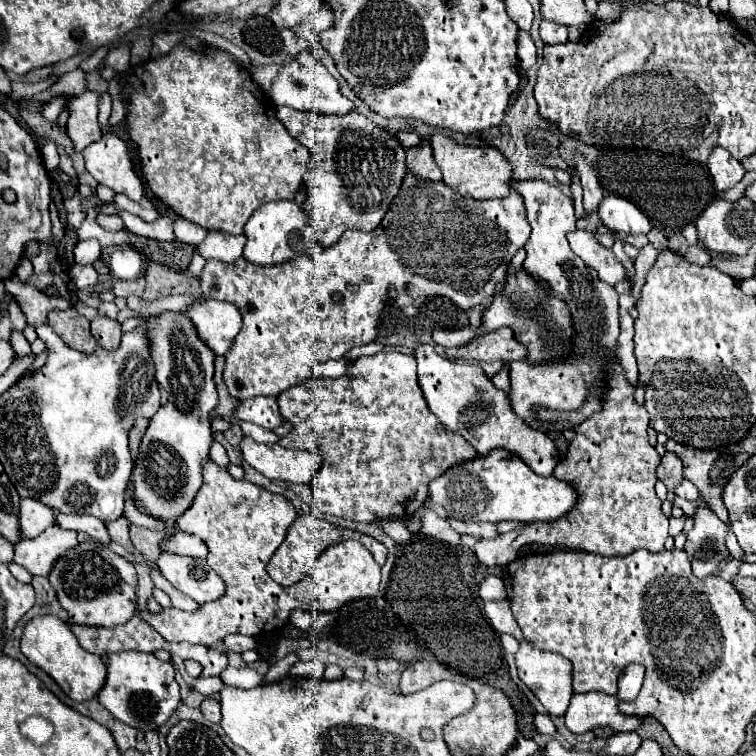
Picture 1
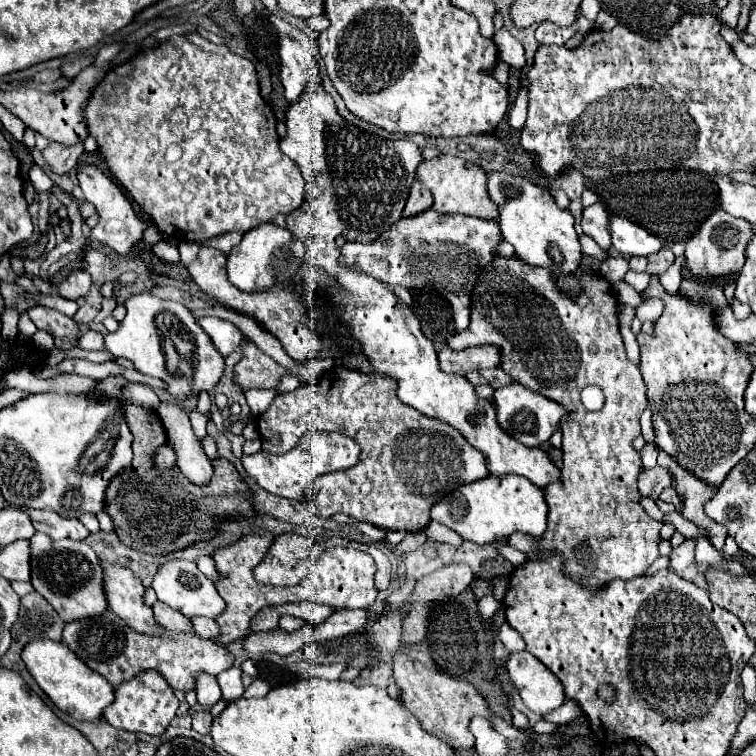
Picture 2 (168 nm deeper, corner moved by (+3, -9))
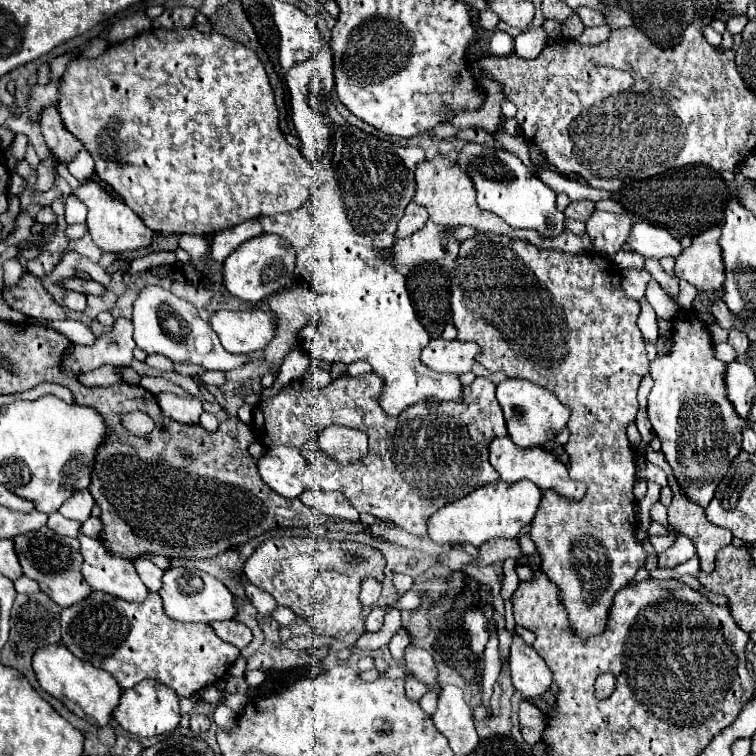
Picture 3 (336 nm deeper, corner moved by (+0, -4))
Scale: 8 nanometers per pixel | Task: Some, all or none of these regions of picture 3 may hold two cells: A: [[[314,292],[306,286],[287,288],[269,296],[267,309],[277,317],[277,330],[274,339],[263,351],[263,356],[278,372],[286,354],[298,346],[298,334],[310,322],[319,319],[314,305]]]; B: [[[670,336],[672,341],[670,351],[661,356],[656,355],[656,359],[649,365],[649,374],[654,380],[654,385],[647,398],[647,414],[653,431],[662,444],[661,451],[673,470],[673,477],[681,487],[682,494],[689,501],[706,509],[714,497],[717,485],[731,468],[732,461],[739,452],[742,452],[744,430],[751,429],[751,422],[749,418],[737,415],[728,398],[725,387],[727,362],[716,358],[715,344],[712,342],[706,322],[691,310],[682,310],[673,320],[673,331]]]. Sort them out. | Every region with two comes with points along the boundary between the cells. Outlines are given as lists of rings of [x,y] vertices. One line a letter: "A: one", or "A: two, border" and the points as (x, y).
A: one
B: one

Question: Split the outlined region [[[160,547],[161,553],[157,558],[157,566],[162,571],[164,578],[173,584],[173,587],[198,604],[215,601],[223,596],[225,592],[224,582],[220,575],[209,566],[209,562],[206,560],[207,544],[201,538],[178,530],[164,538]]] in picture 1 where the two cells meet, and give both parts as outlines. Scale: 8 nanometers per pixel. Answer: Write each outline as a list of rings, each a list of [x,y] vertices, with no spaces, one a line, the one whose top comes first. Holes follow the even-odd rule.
[[[176,531],[170,534],[160,543],[161,552],[169,554],[183,555],[189,557],[199,557],[206,559],[208,550],[207,544],[198,536],[188,535],[185,532]]]
[[[161,552],[157,566],[173,587],[198,604],[218,600],[225,592],[222,578],[206,559]]]

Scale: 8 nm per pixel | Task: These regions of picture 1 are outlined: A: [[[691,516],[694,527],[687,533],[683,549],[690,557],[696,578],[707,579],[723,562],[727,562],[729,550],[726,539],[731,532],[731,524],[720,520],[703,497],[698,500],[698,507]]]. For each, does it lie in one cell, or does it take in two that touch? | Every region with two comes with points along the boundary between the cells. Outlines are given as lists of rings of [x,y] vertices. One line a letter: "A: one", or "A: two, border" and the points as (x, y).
A: one

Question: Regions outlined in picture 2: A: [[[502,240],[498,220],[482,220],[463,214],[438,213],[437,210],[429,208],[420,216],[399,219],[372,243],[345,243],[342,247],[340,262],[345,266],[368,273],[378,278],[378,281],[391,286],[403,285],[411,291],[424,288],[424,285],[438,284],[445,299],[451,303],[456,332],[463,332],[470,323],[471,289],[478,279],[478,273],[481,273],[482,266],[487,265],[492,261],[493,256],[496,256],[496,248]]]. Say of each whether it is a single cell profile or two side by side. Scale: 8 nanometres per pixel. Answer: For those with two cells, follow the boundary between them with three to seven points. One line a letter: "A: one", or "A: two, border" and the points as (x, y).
A: one

